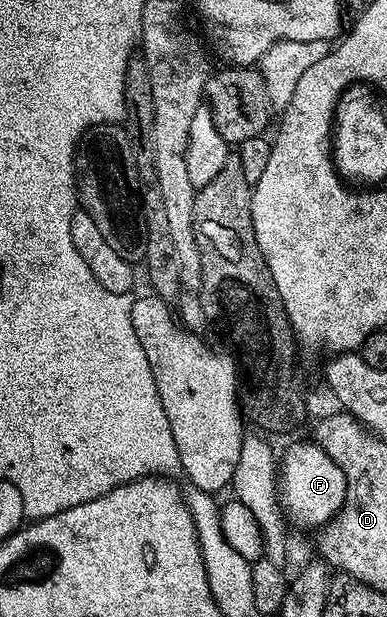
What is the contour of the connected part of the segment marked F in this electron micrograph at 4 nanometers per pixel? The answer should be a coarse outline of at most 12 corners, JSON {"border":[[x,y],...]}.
{"border":[[316,442],[279,459],[283,515],[318,528],[341,510],[347,477]]}

